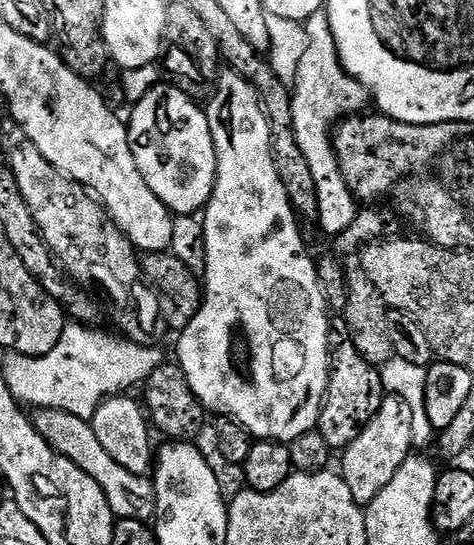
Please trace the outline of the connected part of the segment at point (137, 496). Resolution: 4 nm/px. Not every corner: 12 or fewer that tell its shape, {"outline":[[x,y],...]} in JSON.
{"outline":[[37,408],[54,451],[102,487],[117,518],[155,518],[155,484],[114,463],[87,420]]}

